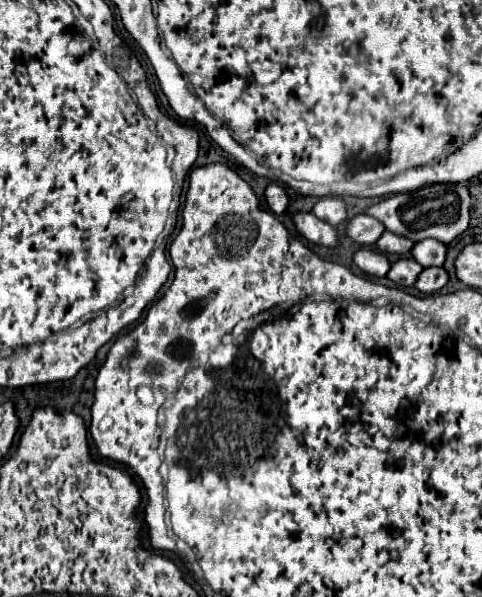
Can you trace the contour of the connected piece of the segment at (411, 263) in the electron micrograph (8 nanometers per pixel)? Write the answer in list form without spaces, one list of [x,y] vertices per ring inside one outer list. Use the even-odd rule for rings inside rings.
[[[398,259],[390,265],[390,271],[386,277],[400,287],[412,287],[420,271],[422,267],[414,259]]]

